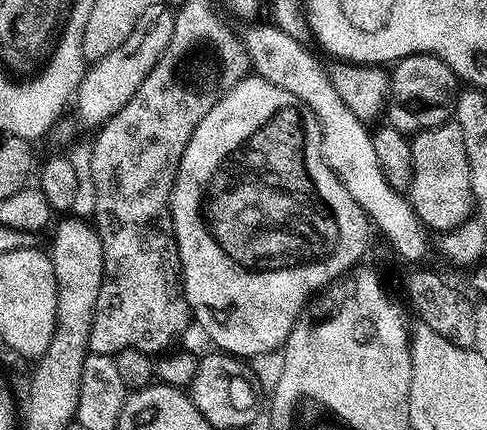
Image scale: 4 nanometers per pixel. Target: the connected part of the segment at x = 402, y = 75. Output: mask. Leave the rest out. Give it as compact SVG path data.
M407 55L399 60L391 71L387 76L387 126L411 137L417 135L419 131L437 127L453 118L456 110L458 80L450 65L446 65L446 61L442 61L437 55Z

